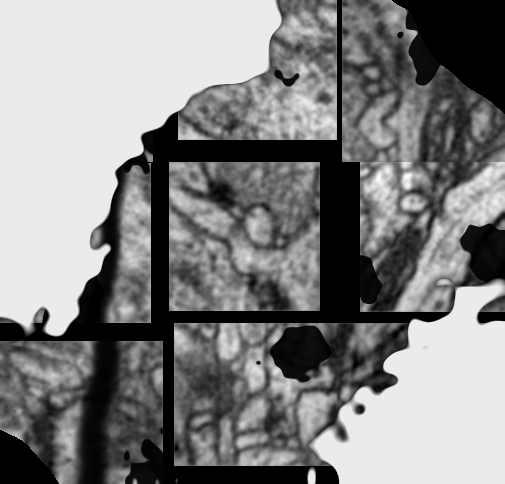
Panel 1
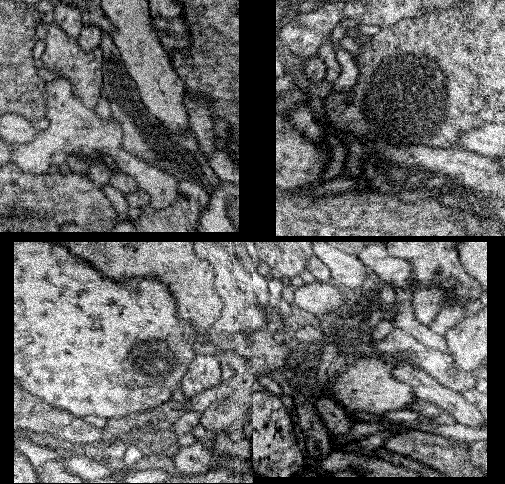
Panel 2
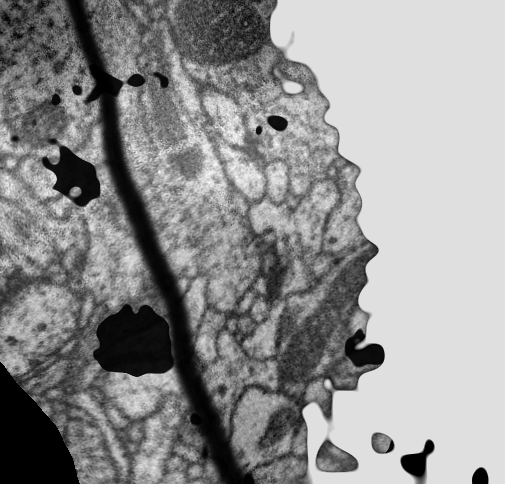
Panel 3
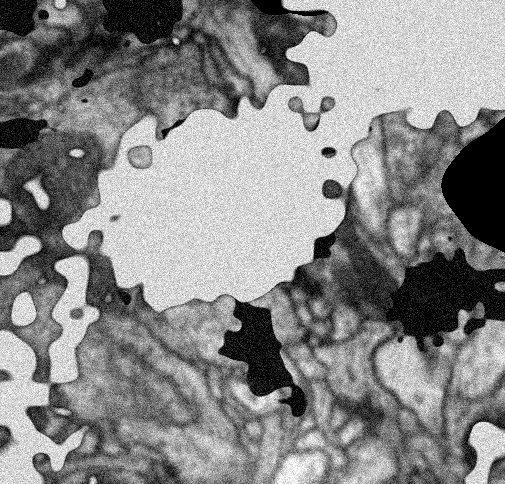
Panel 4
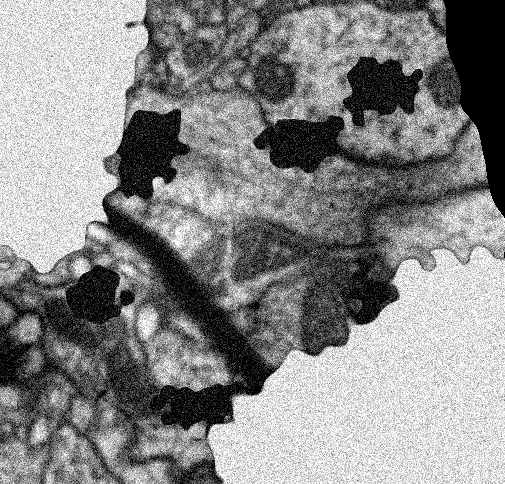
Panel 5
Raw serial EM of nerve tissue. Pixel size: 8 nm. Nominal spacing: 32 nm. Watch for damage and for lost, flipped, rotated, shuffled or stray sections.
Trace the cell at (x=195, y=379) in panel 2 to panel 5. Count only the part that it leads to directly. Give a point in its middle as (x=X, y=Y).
(x=225, y=76)

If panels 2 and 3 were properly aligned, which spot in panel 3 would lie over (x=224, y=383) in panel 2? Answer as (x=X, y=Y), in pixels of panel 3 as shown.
(x=46, y=210)

